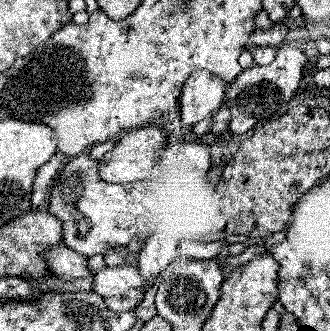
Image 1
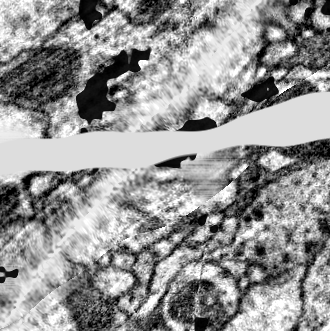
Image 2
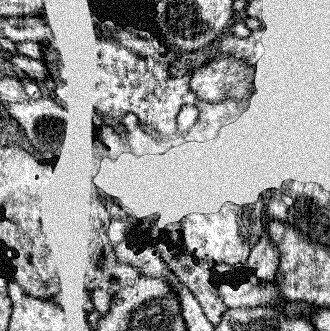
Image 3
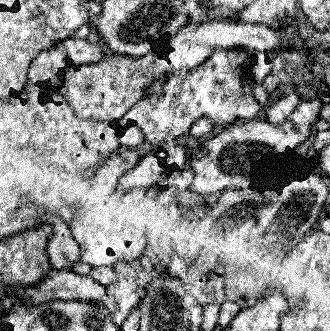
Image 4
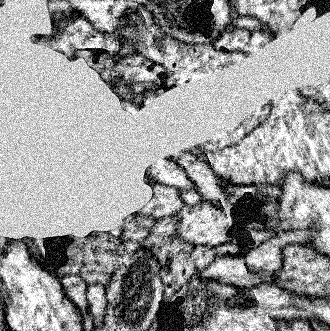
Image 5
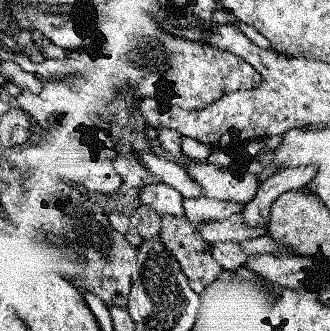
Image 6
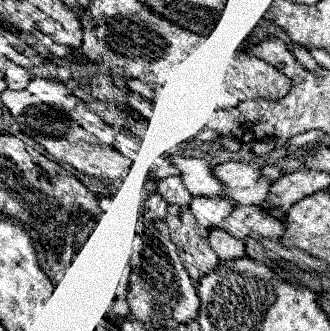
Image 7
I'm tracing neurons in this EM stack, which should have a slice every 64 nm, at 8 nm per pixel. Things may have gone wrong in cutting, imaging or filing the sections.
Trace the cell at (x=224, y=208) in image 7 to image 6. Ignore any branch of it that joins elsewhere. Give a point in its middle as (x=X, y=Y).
(x=197, y=211)

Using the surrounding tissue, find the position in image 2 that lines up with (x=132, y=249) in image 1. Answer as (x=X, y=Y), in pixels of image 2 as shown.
(x=146, y=259)

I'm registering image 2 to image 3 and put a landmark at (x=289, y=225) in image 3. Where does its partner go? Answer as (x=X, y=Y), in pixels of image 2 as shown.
(x=13, y=217)

